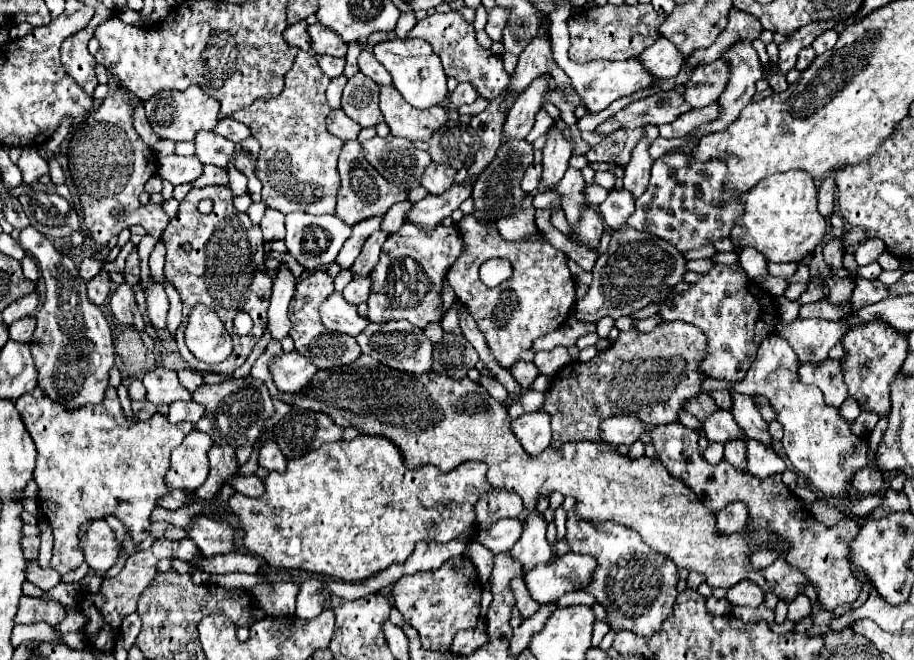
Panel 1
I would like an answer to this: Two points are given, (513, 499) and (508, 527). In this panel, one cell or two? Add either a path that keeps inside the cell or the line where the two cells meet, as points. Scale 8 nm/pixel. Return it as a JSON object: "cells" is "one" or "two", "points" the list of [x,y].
{"cells":"two","points":[[478,527],[484,529],[491,528],[491,526],[495,525],[495,522],[498,522],[503,518],[523,518]]}

